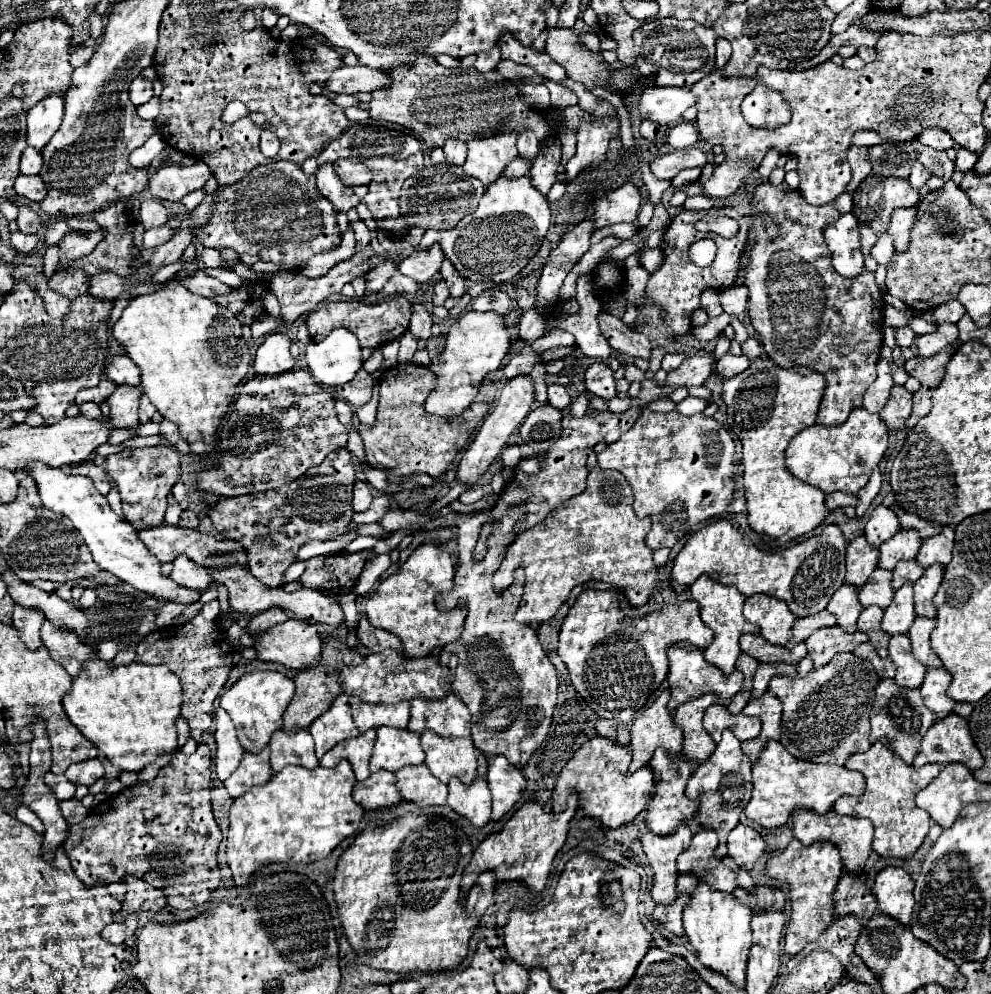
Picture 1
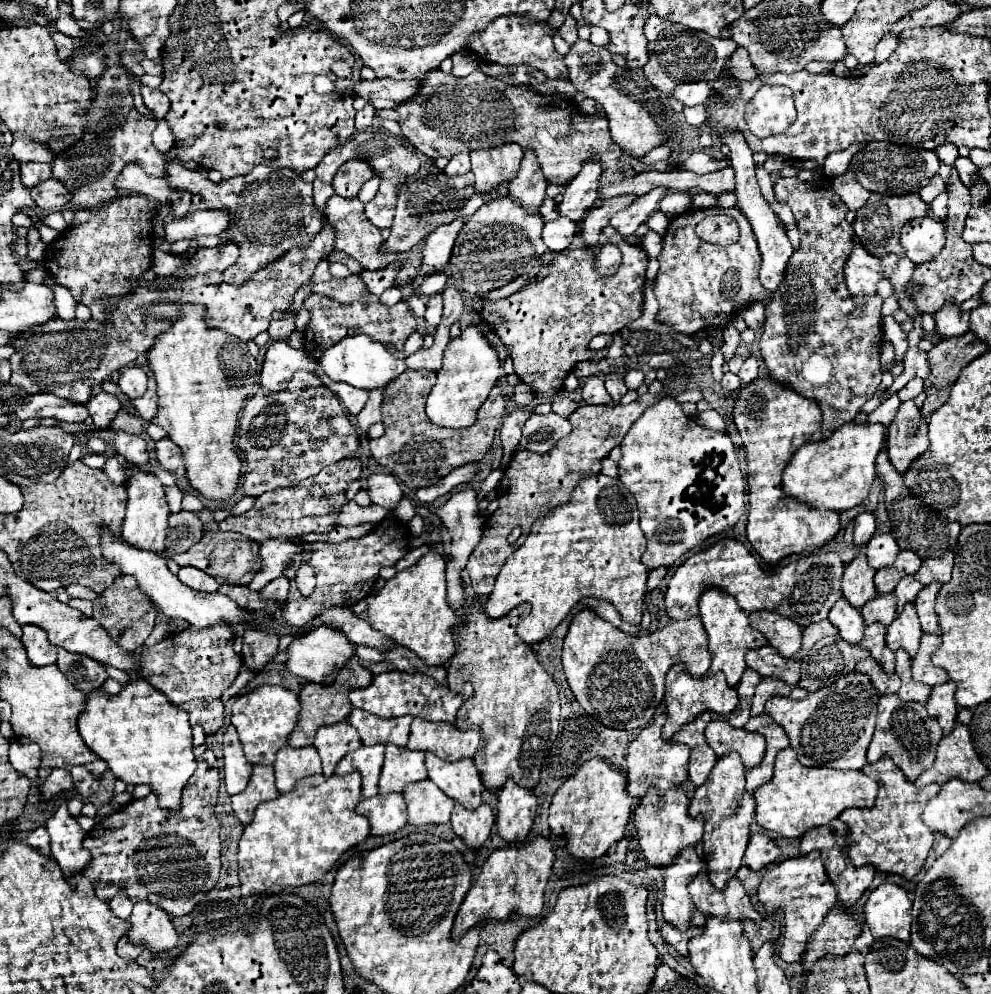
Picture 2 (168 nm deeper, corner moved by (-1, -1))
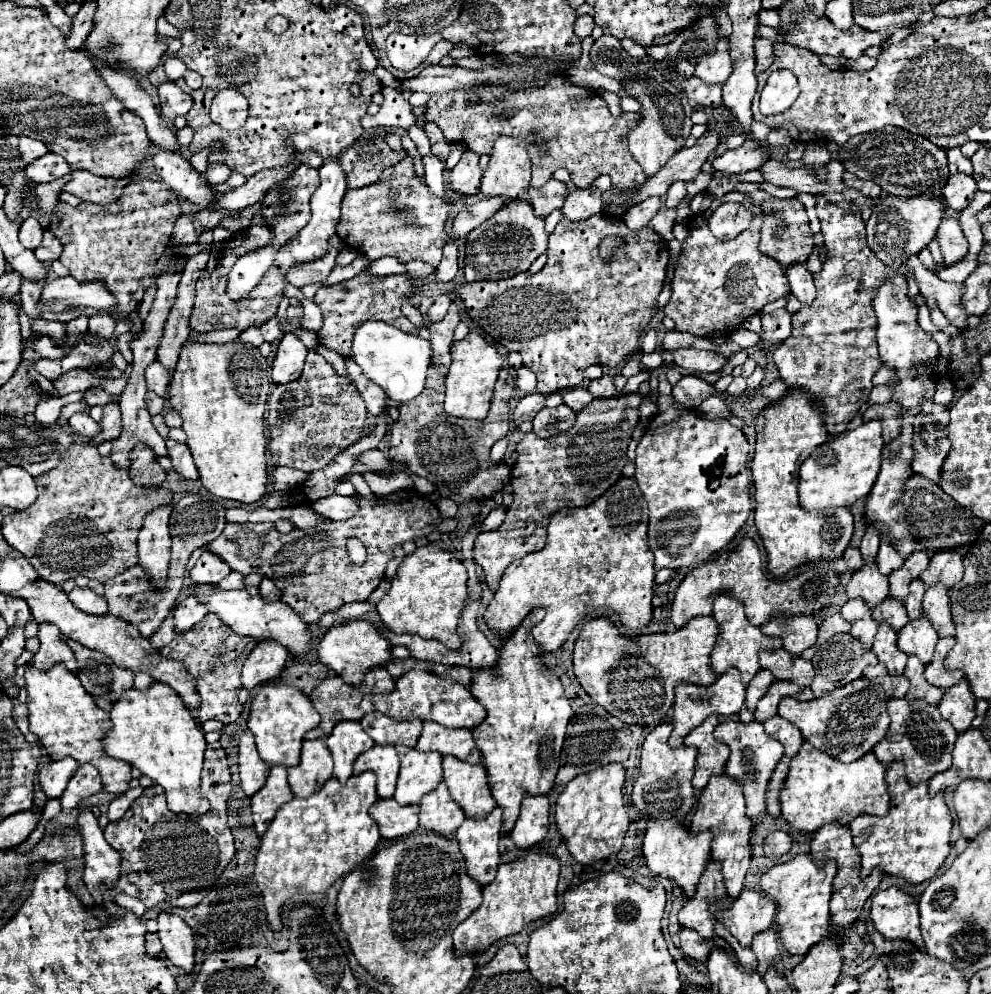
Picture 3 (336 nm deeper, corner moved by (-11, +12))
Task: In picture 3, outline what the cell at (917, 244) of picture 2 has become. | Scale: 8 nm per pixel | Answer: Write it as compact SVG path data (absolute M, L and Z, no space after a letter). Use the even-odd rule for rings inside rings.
M949 217L941 219L937 233L935 233L935 241L939 243L941 255L947 261L947 265L953 265L967 255L967 239L957 219L949 219Z

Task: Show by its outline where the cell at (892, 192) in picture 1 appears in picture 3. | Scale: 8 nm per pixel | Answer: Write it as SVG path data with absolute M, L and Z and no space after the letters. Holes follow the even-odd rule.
M893 195L879 197L877 205L873 207L873 215L867 221L867 243L885 265L901 267L909 259L909 255L919 253L923 247L927 247L929 241L933 241L933 233L937 231L937 225L943 215L945 199L941 197L929 195L917 195L909 199Z

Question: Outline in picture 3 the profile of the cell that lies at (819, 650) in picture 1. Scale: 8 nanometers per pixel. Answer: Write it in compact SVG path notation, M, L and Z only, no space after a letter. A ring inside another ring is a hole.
M841 633L819 645L811 663L815 667L811 689L815 697L821 697L835 687L861 677L867 665L877 665L877 655L873 651L865 651L861 641L851 633Z

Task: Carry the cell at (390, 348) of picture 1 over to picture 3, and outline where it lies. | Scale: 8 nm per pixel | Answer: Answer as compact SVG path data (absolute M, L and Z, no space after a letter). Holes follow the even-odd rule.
M367 321L355 331L351 357L363 369L363 375L379 385L389 399L405 403L423 391L427 367L431 363L431 345L423 337L403 333L385 321Z

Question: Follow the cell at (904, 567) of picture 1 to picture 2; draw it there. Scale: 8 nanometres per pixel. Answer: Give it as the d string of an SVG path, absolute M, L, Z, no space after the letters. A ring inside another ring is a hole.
M913 576L903 578L903 580L897 584L897 588L895 588L897 610L903 610L903 606L905 606L907 602L913 602L913 600L917 598L917 594L919 594L921 588L923 588L923 586L921 586Z

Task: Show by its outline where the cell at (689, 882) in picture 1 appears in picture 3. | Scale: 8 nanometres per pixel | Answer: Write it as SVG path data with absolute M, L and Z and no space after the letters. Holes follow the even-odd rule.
M715 921L715 933L723 939L733 948L738 961L747 969L752 971L757 968L757 958L751 948L743 947L739 942L725 929L725 925L721 921Z

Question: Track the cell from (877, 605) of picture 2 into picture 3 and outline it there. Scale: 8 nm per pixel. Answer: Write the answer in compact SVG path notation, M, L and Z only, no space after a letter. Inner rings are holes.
M885 597L885 601L881 601L881 603L873 609L873 617L875 617L879 623L881 623L881 621L887 621L895 631L899 631L899 629L905 625L905 621L909 621L903 601L893 599L893 597Z

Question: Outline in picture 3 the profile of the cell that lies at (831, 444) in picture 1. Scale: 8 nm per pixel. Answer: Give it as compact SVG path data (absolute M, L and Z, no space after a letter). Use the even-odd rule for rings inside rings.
M879 421L863 423L819 447L799 467L799 505L807 511L827 507L851 507L855 501L865 499L881 469L881 425Z

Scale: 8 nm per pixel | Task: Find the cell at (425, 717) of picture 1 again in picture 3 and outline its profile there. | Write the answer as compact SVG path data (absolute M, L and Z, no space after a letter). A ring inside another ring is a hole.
M423 721L423 733L415 749L439 751L441 755L453 755L467 763L481 763L479 747L469 729L449 729L435 721Z

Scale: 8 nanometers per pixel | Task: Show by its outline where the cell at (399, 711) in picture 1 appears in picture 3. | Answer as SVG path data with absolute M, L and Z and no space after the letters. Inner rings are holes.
M371 711L361 719L361 725L365 733L375 743L393 743L393 745L407 745L415 747L419 735L421 735L421 721L393 721L391 717L385 717L383 713Z

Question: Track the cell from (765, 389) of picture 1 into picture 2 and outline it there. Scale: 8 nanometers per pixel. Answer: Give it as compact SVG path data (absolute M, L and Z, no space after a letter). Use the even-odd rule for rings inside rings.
M771 378L755 380L741 388L735 402L733 418L747 452L749 482L749 518L747 540L767 564L779 564L783 558L799 552L815 552L823 548L841 530L839 514L833 510L815 510L787 498L781 488L781 474L799 446L821 436L821 410L815 400L803 398Z

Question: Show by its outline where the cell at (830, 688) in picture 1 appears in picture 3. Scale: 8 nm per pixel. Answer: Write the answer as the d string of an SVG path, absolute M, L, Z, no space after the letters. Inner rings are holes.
M859 677L811 701L783 697L779 703L779 715L797 725L807 743L811 743L813 747L837 761L851 763L863 757L865 753L871 753L873 745L887 735L889 715L885 703L887 695L881 689L881 685L867 677Z

